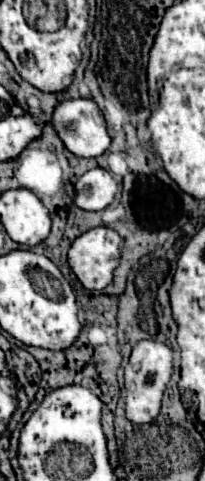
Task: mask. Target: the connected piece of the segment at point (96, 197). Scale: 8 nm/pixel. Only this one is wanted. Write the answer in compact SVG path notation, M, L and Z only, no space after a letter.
M104 168L88 170L78 178L74 188L74 204L82 210L104 210L108 204L112 204L116 194L116 182Z

